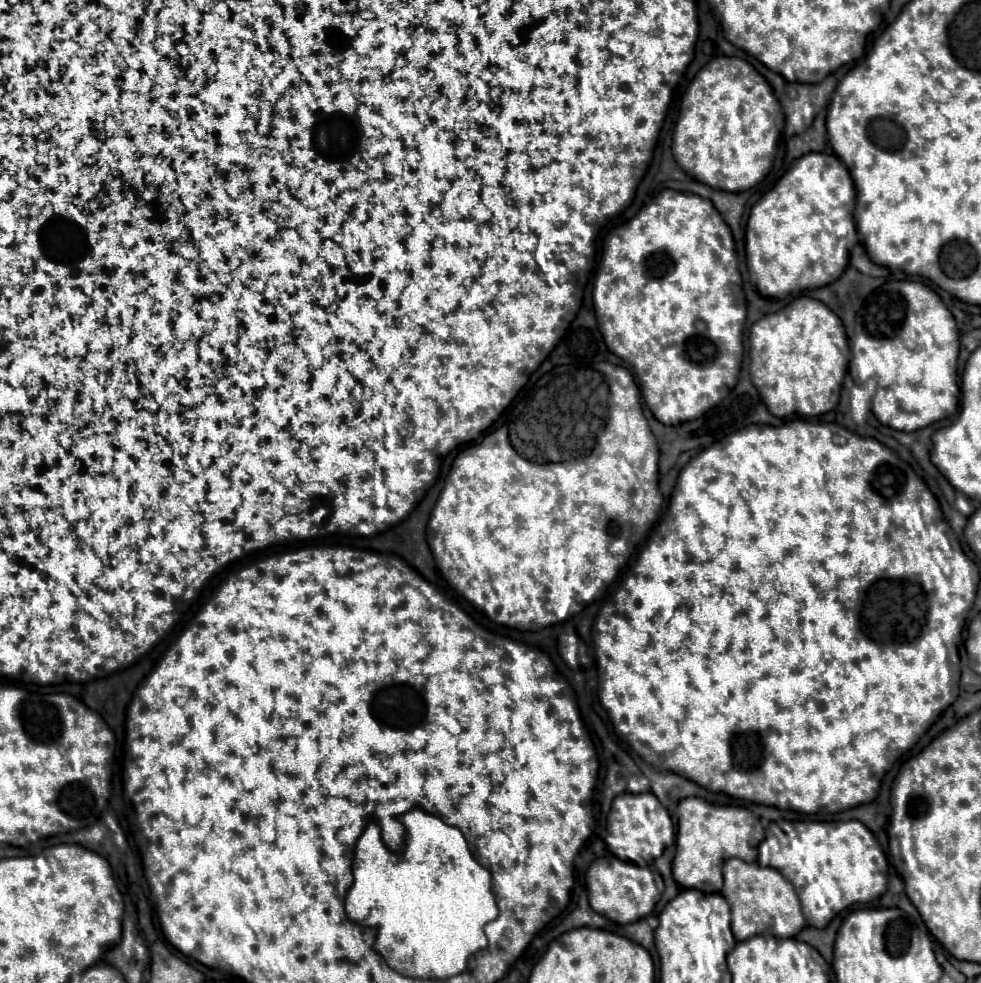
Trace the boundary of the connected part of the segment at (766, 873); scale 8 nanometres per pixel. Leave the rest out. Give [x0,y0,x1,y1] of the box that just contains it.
[722,859,806,941]

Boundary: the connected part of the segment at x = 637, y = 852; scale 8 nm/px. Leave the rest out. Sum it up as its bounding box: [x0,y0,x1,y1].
[606,793,675,867]

